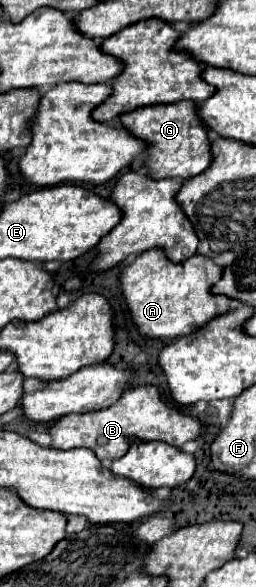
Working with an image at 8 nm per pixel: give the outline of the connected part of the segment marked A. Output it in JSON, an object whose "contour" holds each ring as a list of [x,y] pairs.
{"contour":[[[162,249],[144,251],[130,265],[126,265],[118,277],[118,287],[132,317],[136,331],[142,337],[152,339],[174,339],[194,333],[204,321],[224,313],[230,307],[226,297],[212,297],[208,285],[220,279],[220,267],[210,257],[194,255],[184,263],[174,265],[164,257]]]}

